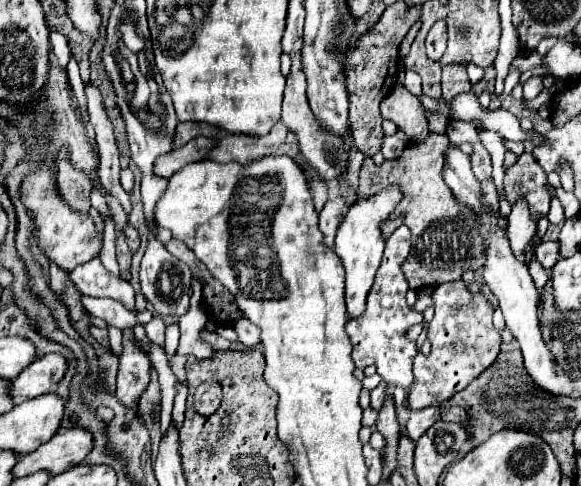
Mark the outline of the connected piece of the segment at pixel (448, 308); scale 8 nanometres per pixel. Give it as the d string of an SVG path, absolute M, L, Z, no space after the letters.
M454 281L454 283L444 283L438 285L432 293L434 299L434 319L428 325L428 341L432 345L432 353L426 357L422 353L416 355L414 359L414 383L408 389L408 409L424 409L430 405L442 405L444 401L448 401L454 393L458 393L460 389L466 389L482 371L486 371L494 361L496 355L500 353L500 333L494 329L492 325L492 305L486 301L486 297L482 293L470 293L462 281Z

